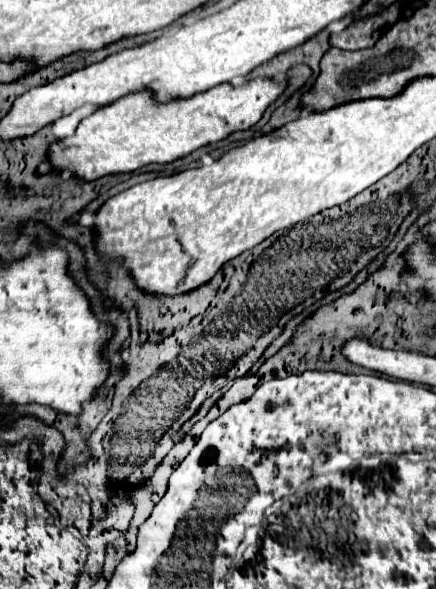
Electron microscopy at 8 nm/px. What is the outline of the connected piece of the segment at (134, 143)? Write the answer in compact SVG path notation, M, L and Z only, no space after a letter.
M287 76L253 78L239 86L219 84L207 92L183 100L169 100L167 104L159 104L151 92L133 92L131 96L123 96L123 100L115 100L115 104L107 104L83 118L71 138L63 138L49 146L49 158L57 170L71 170L83 180L133 172L151 162L173 162L205 144L223 140L235 130L245 130L257 124L263 112L287 86Z

